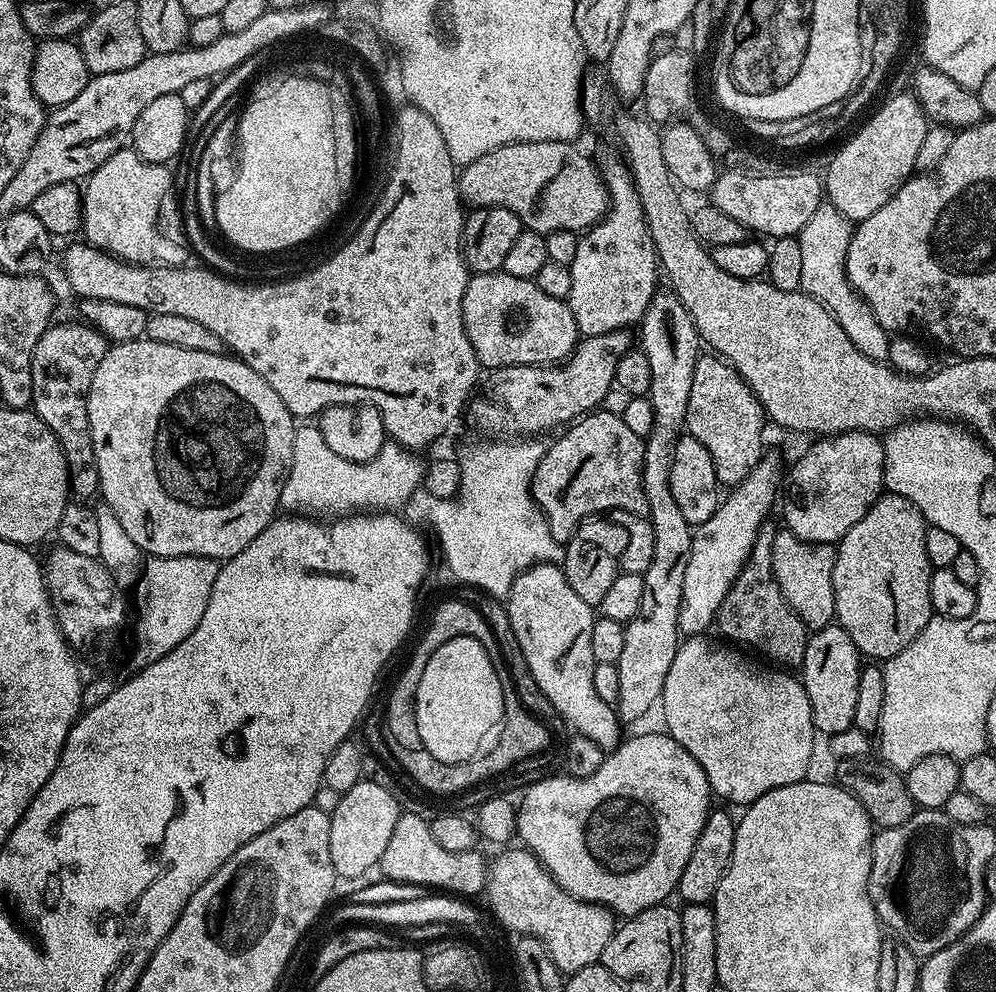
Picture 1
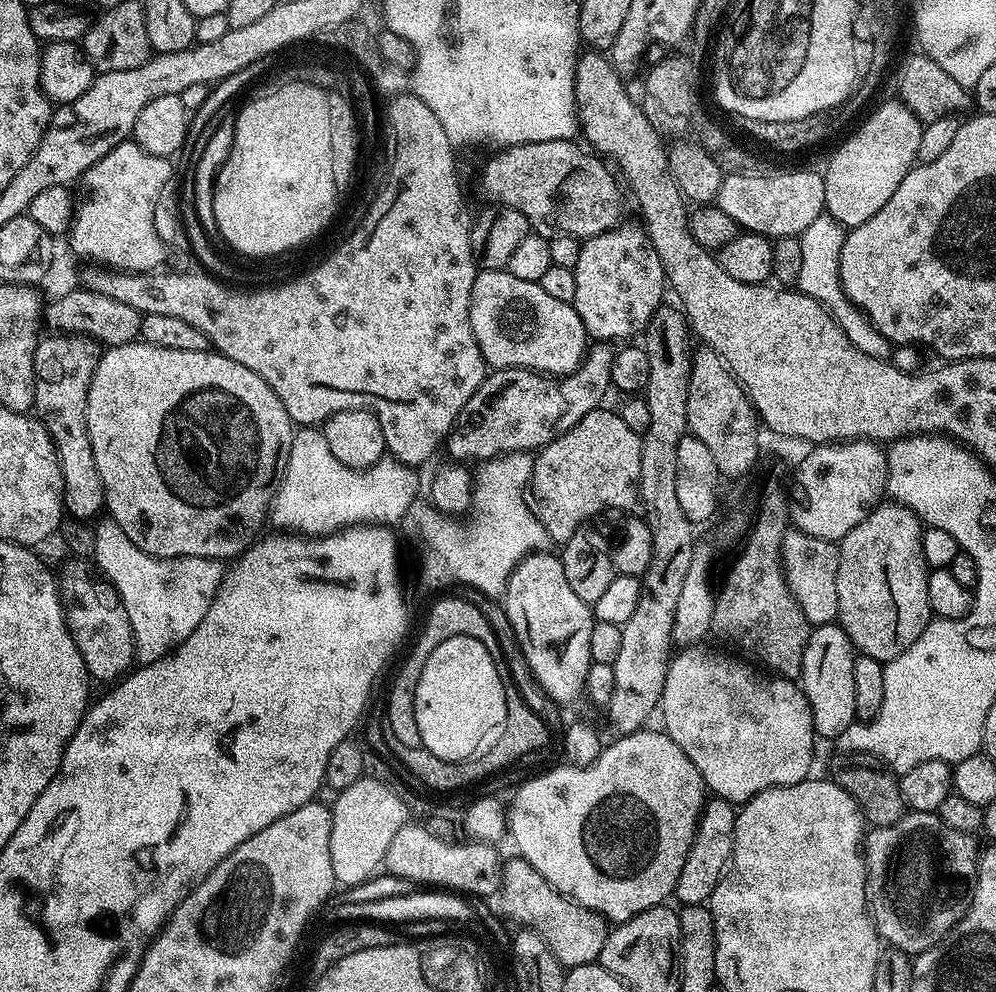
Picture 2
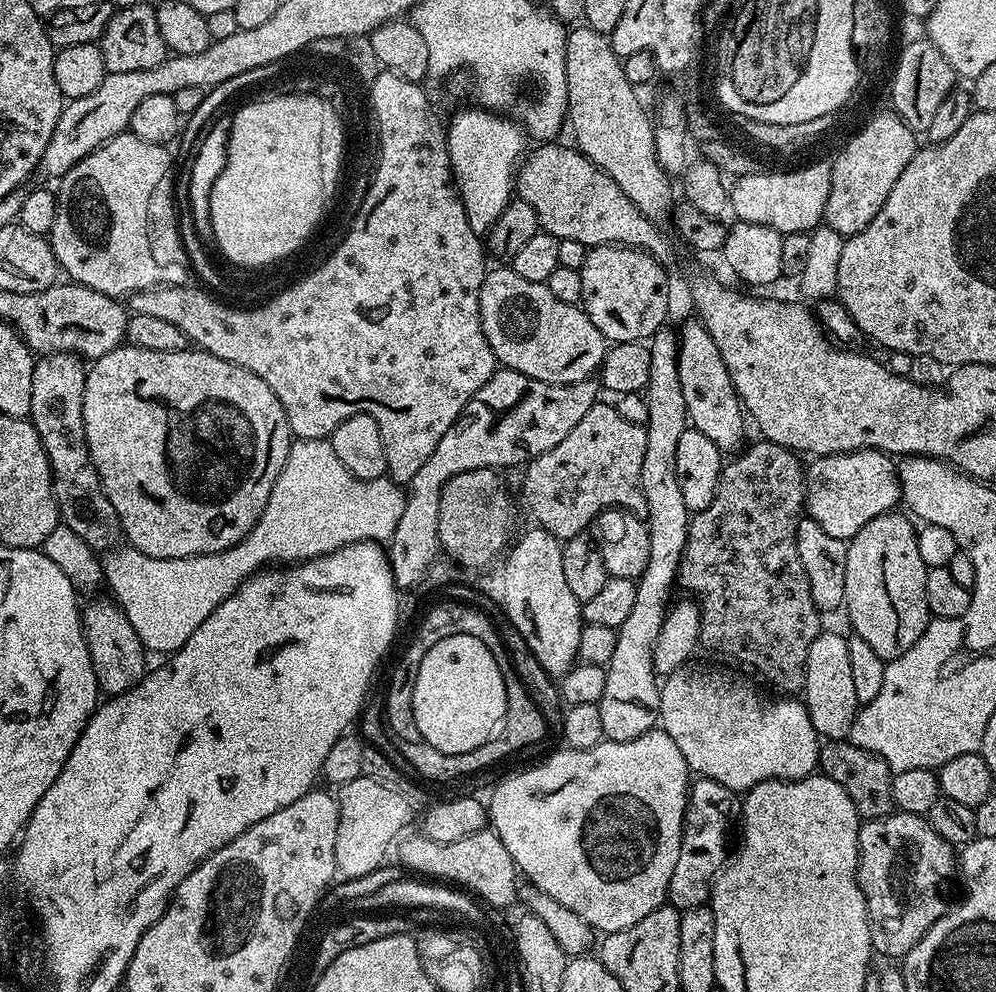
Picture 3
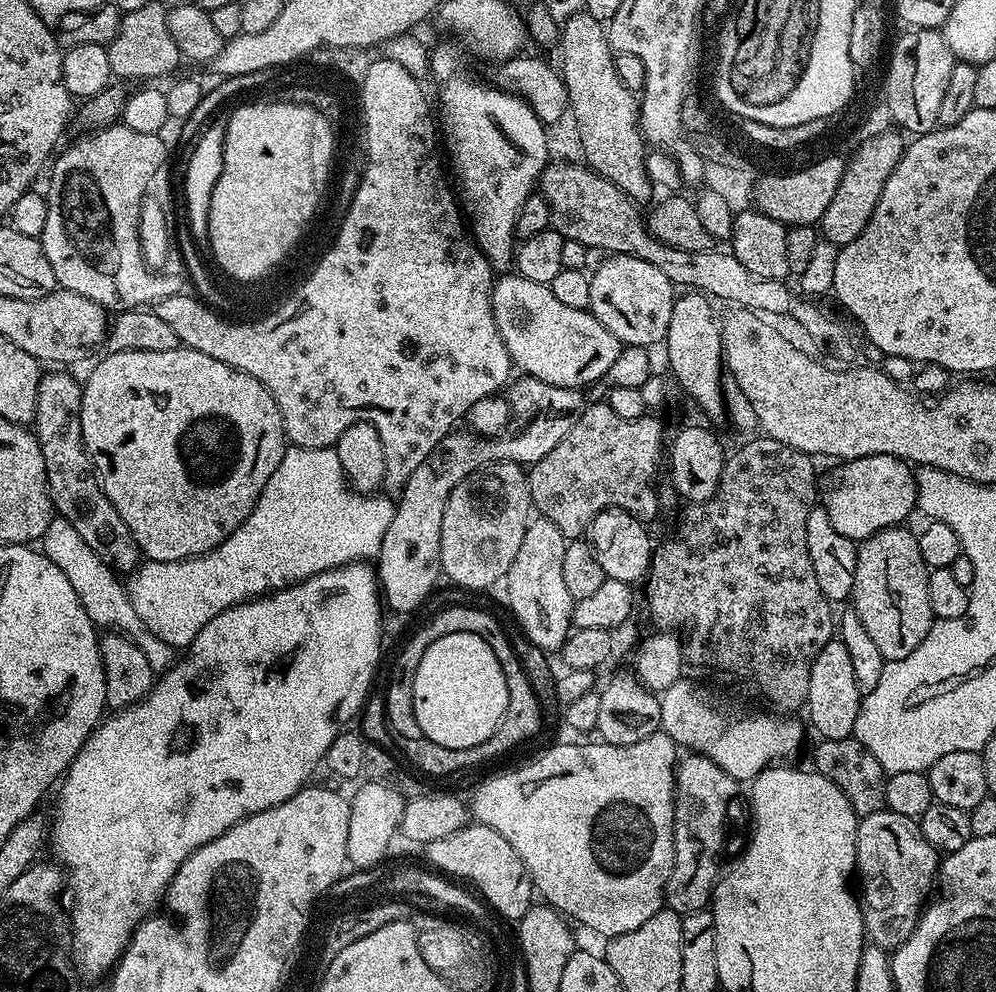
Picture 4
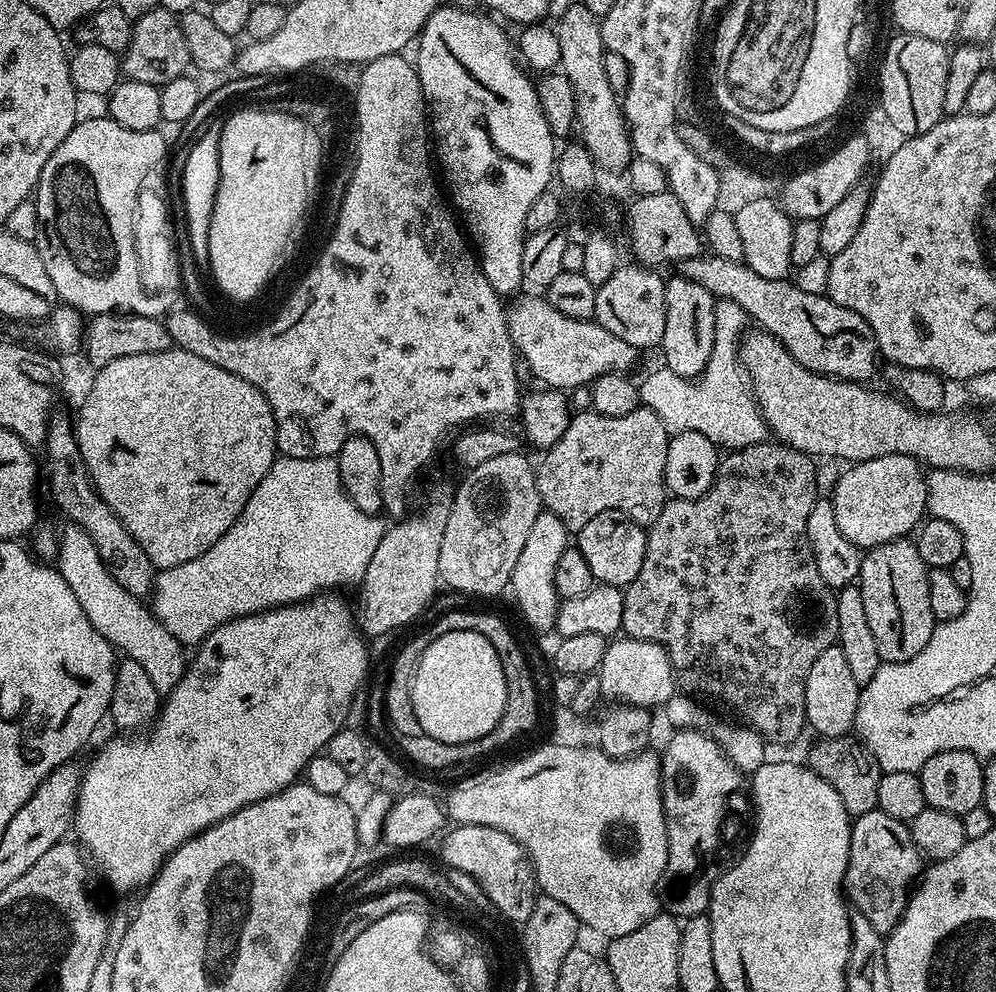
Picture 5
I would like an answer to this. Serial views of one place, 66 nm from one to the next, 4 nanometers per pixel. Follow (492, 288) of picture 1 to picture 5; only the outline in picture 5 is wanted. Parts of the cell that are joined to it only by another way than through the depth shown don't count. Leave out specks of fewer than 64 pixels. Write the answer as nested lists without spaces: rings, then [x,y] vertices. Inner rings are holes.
[[[517,295],[511,301],[513,304],[507,305],[508,329],[519,359],[528,363],[529,370],[541,380],[541,385],[553,390],[573,390],[591,385],[602,374],[628,370],[632,359],[638,356],[637,349],[610,334],[610,330],[597,324],[595,319],[566,318],[566,314],[554,310],[543,295],[524,295]]]

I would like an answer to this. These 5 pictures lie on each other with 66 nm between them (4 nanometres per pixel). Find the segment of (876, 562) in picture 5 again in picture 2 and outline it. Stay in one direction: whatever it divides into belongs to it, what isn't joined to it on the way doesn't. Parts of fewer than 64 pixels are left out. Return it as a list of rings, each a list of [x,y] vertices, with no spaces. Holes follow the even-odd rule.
[[[881,502],[838,541],[838,623],[859,655],[881,662],[898,658],[933,619],[926,598],[930,569],[922,554],[924,529],[914,510]]]

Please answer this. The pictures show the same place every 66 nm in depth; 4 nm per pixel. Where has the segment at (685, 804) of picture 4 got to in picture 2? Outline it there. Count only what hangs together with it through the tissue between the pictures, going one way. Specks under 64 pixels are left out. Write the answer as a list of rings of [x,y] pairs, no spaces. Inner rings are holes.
[[[719,798],[709,799],[705,803],[704,809],[700,811],[700,820],[696,823],[696,833],[692,839],[690,850],[686,854],[686,862],[682,862],[682,874],[678,874],[678,882],[676,883],[674,896],[675,899],[680,899],[681,905],[707,905],[708,899],[714,894],[721,876],[724,875],[732,859],[732,835],[736,829],[736,813],[737,809],[730,801]]]

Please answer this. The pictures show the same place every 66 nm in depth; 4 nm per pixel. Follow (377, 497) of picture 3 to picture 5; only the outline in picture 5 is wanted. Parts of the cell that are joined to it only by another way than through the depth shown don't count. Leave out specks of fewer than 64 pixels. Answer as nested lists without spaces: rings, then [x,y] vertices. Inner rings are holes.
[[[280,456],[270,466],[270,470],[266,470],[266,478],[262,478],[262,482],[258,482],[258,486],[250,494],[244,511],[248,514],[237,518],[234,526],[230,526],[230,530],[226,530],[226,534],[222,534],[222,538],[218,538],[218,542],[214,542],[214,546],[210,546],[210,550],[198,554],[198,558],[190,558],[190,562],[182,562],[182,566],[162,568],[157,571],[150,593],[150,601],[152,600],[150,611],[156,617],[157,622],[168,631],[169,637],[173,641],[181,640],[184,644],[196,646],[218,626],[231,620],[252,616],[256,612],[267,612],[269,608],[283,608],[286,604],[298,604],[312,599],[317,594],[327,593],[329,590],[344,590],[340,588],[346,587],[347,584],[359,585],[366,574],[366,566],[370,566],[370,558],[374,558],[374,550],[378,550],[378,542],[382,542],[386,531],[386,524],[379,520],[381,518],[379,515],[358,510],[358,506],[354,506],[354,502],[350,502],[350,498],[344,493],[335,459],[330,456],[322,458]]]

